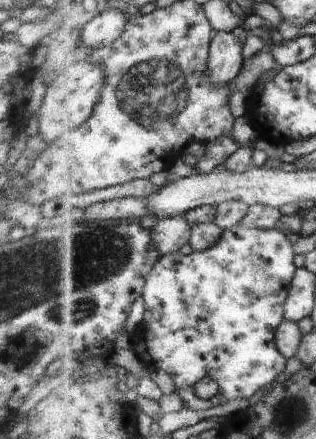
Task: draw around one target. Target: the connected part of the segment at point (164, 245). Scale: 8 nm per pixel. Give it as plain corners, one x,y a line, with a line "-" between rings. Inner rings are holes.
183,215
172,218
164,218
152,228
154,241
163,255
180,252
184,245
191,244
192,225

